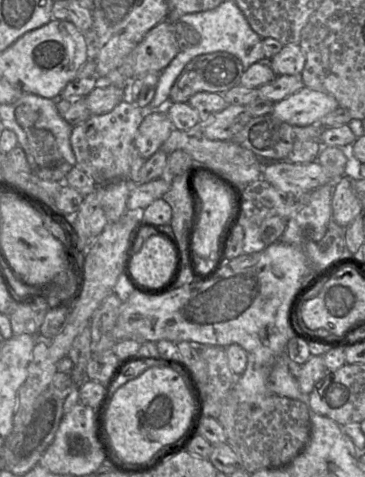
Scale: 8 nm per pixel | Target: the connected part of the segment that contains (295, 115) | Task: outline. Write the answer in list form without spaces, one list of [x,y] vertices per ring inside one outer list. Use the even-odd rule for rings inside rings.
[[[303,86],[296,93],[274,103],[272,115],[293,126],[309,126],[318,124],[320,119],[336,110],[339,104],[334,96]]]

